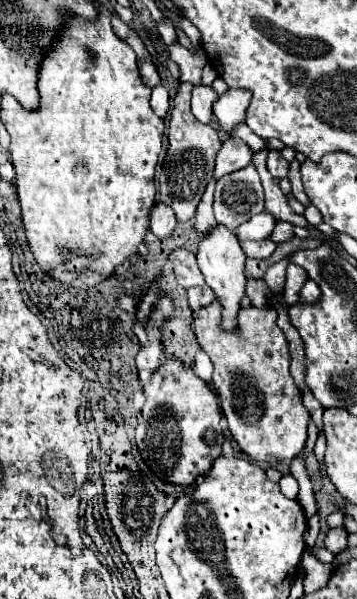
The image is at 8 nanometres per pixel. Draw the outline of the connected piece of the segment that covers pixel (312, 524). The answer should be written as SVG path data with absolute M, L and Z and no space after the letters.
M319 510L309 518L309 526L307 526L307 532L305 532L305 544L307 544L309 548L315 546L317 534L319 534Z

